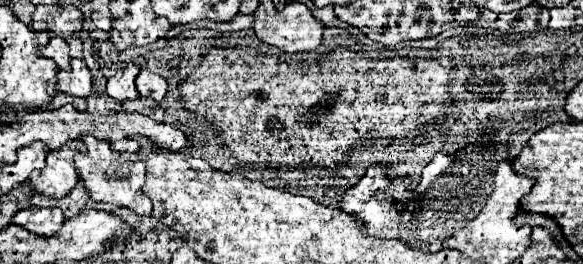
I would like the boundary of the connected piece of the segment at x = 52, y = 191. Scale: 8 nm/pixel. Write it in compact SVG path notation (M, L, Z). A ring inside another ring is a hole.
M71 140L57 152L47 152L47 166L31 172L29 180L33 188L53 198L65 196L77 182L77 170L73 164L73 154L77 148L77 140Z

